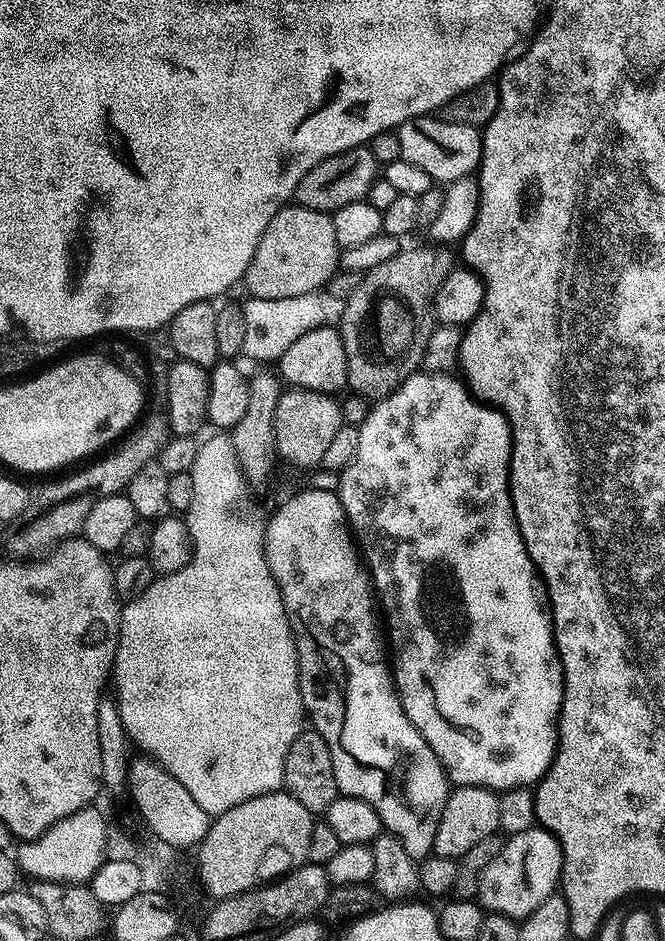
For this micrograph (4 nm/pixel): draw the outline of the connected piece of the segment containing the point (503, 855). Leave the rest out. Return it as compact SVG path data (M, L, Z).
M529 826L521 832L513 832L505 839L498 858L494 858L482 872L478 903L497 916L509 916L517 922L525 920L557 891L561 870L560 843L547 828Z

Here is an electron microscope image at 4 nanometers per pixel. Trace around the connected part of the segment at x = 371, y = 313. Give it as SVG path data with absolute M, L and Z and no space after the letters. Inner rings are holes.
M427 246L401 250L390 262L374 266L374 270L363 273L360 284L343 301L344 313L338 327L342 346L346 346L346 366L348 367L348 388L353 397L364 402L386 399L391 392L398 390L406 378L410 378L424 363L426 342L437 326L436 295L442 282L452 272L454 261L447 247Z

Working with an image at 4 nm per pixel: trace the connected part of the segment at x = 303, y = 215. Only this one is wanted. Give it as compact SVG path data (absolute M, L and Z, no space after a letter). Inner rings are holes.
M295 202L289 203L280 208L278 214L274 214L274 218L270 220L270 226L266 226L266 230L258 242L258 250L254 250L254 258L244 275L243 287L248 287L247 295L253 300L298 298L298 294L320 292L336 275L341 251L338 238L334 238L334 222L329 213L310 210Z

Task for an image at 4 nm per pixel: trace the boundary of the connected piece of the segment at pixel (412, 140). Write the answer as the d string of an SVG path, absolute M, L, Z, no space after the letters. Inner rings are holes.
M429 114L402 122L395 133L398 143L402 145L400 158L426 170L433 182L460 180L464 176L472 176L480 167L482 132L479 128L458 126Z

